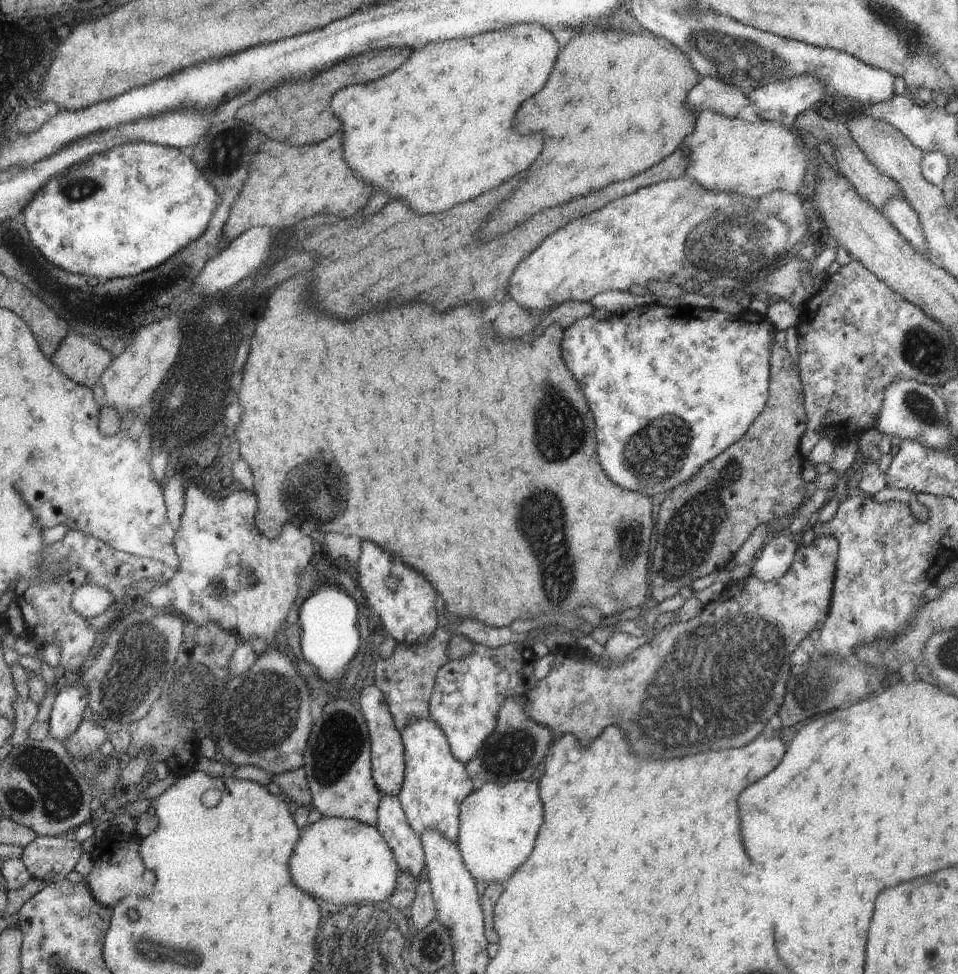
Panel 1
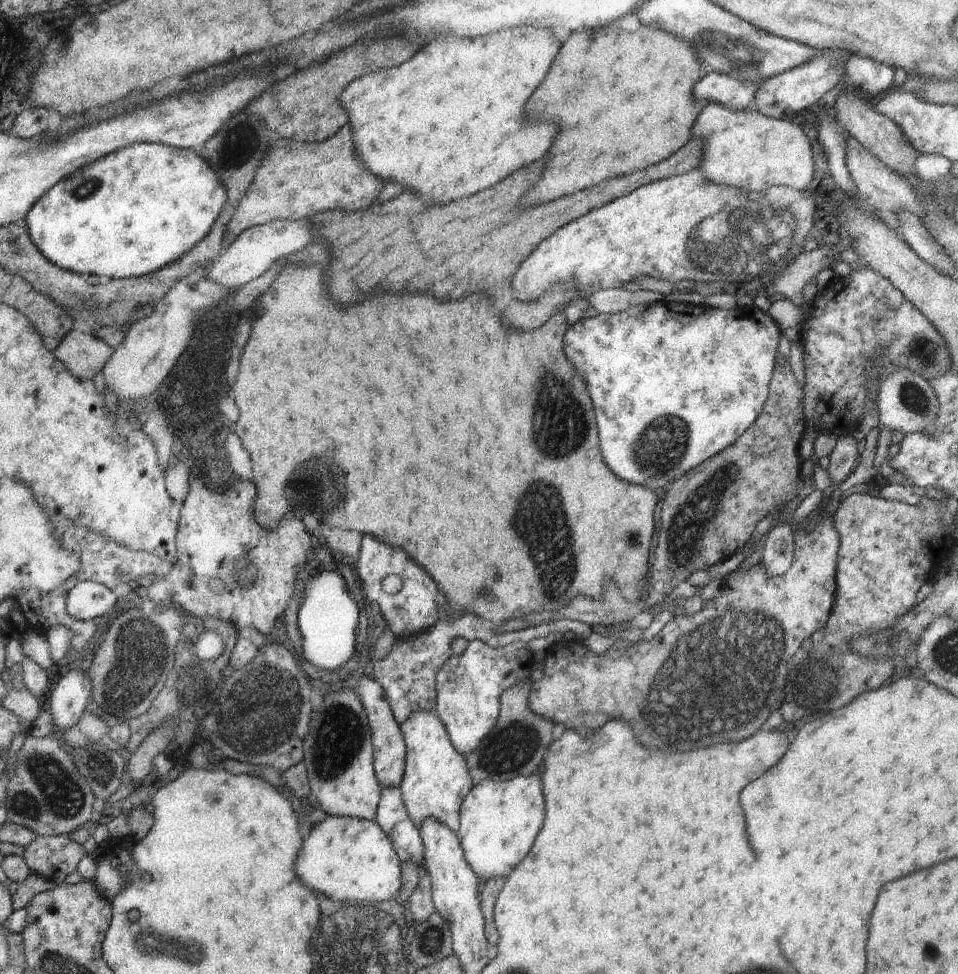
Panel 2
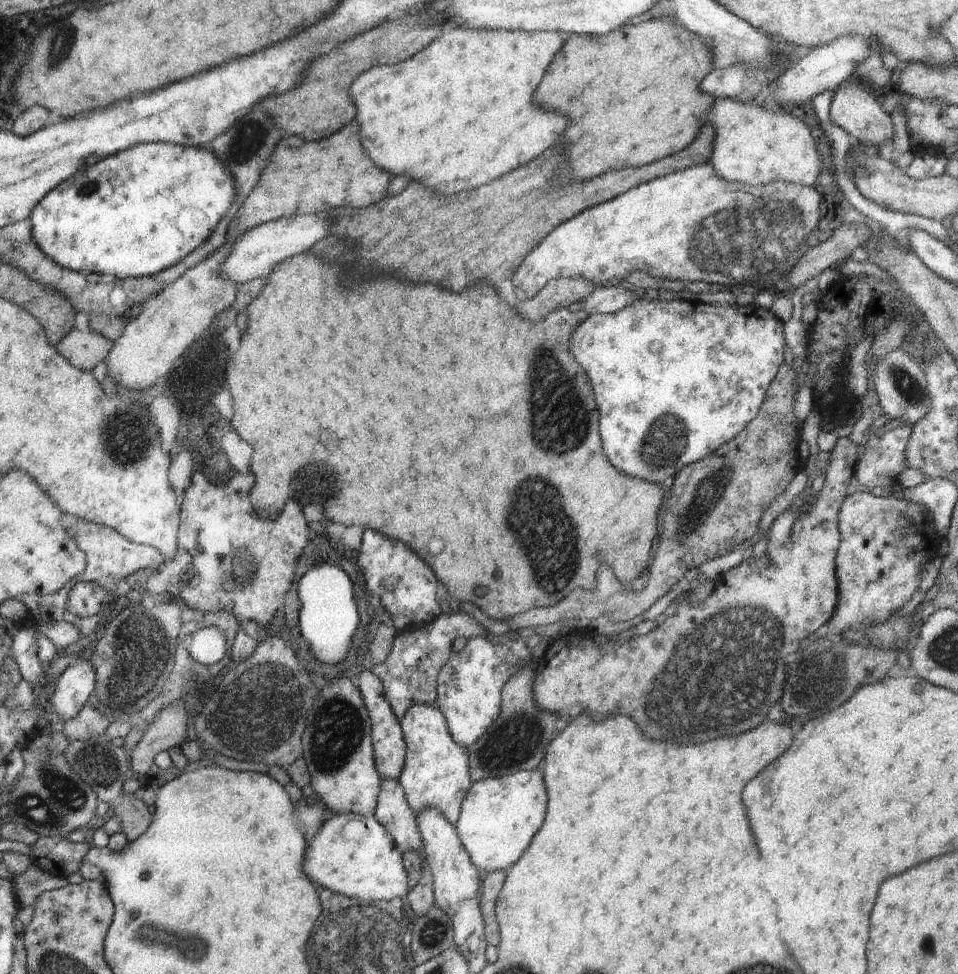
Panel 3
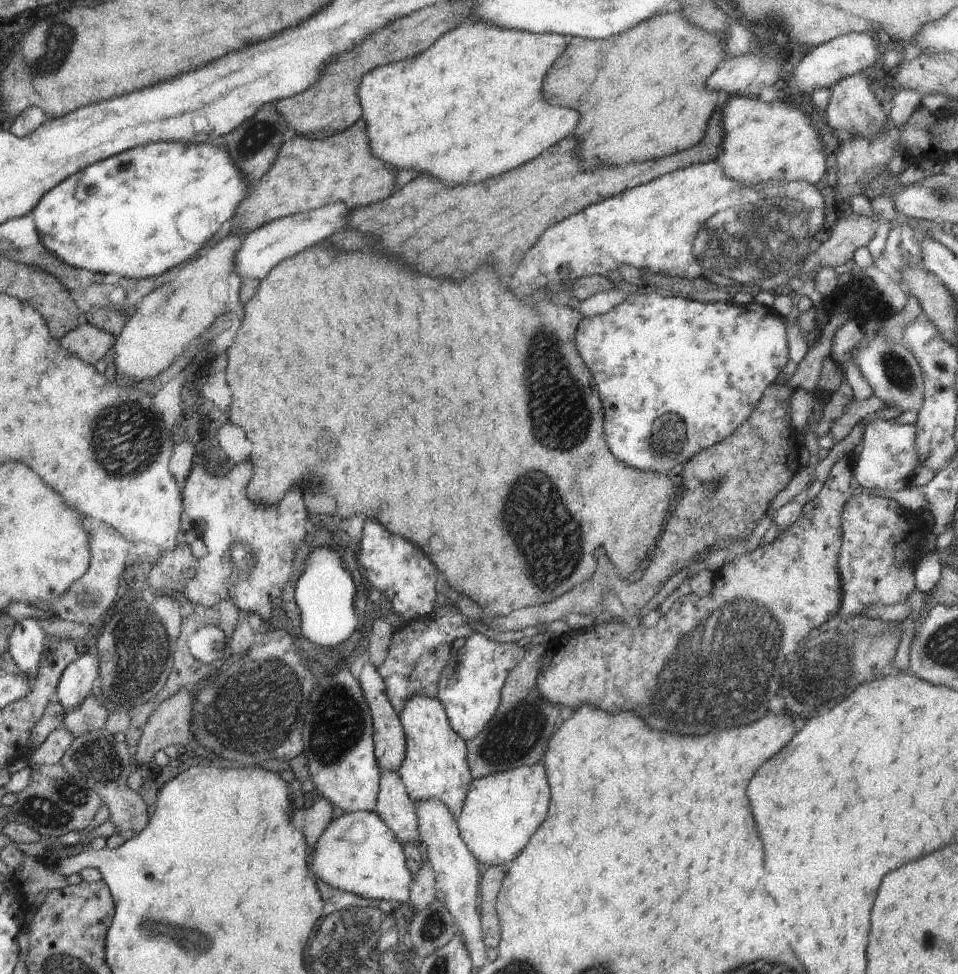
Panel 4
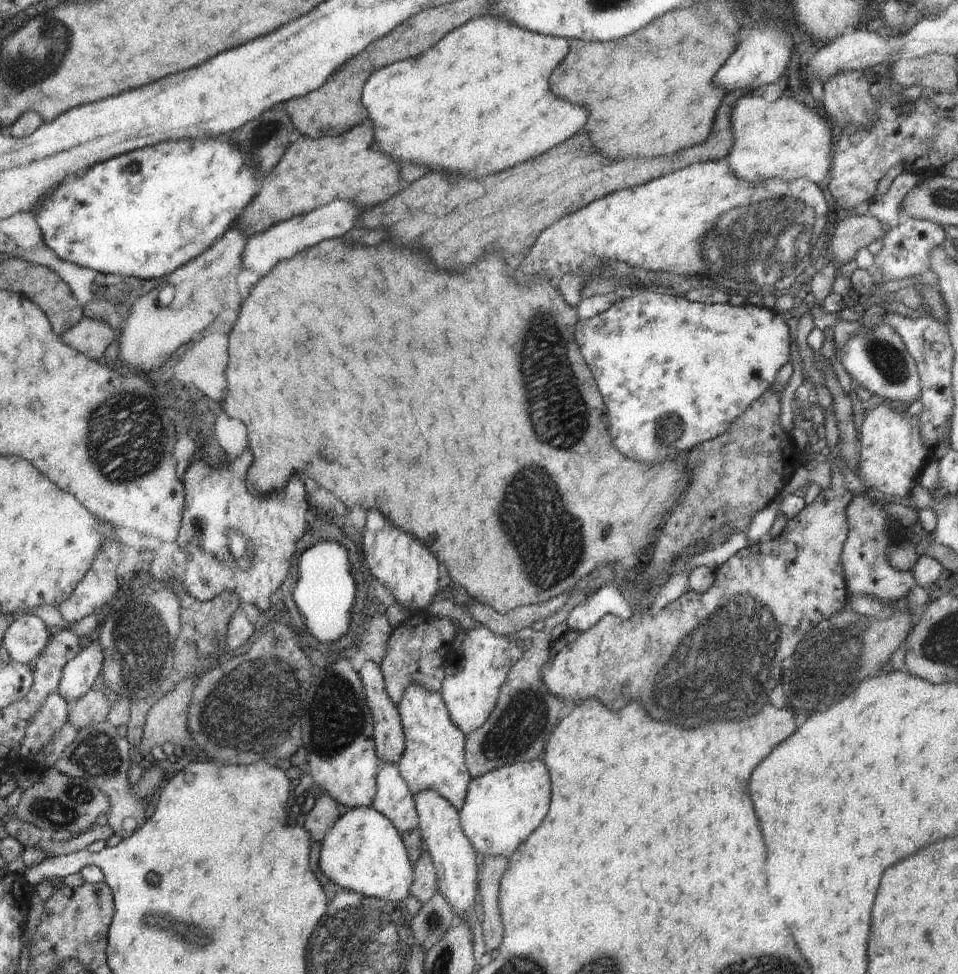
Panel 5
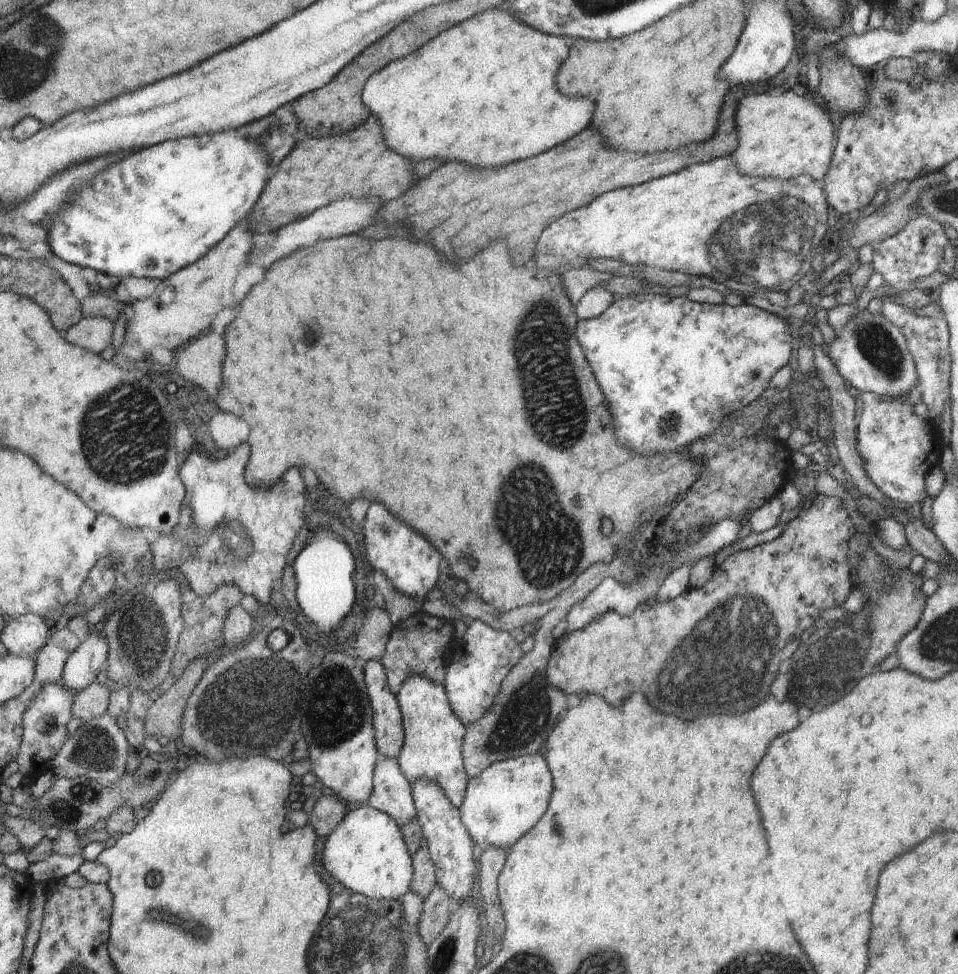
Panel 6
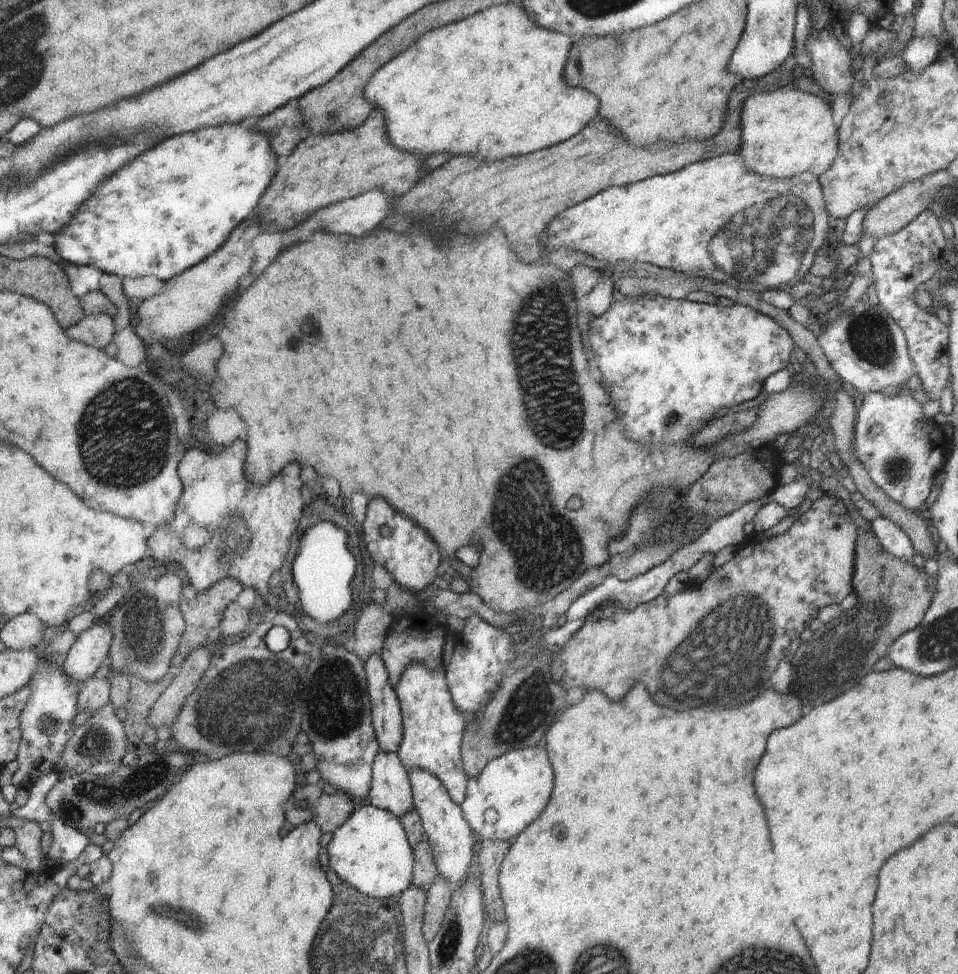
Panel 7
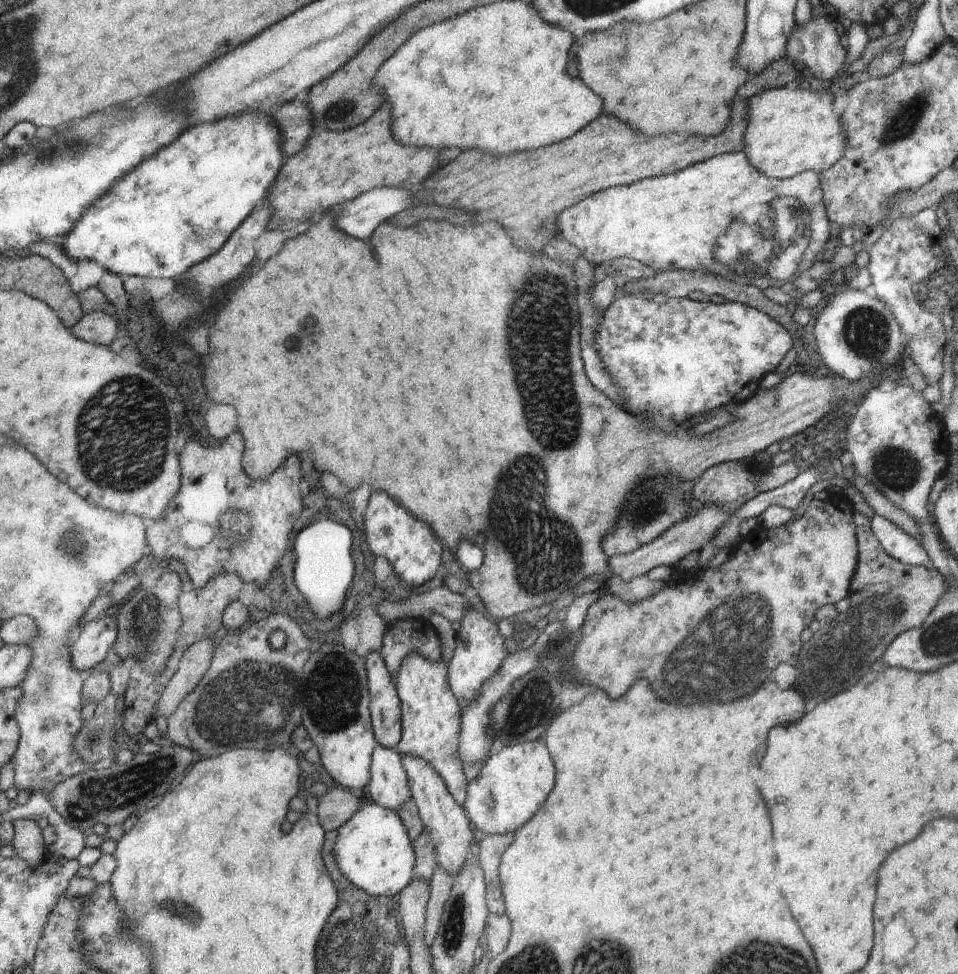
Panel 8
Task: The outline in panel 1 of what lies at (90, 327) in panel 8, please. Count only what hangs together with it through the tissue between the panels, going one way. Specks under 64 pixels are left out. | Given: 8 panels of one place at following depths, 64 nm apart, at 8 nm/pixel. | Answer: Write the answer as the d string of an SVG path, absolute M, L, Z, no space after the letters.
M69 332L52 355L54 366L70 380L94 388L113 356L88 336Z

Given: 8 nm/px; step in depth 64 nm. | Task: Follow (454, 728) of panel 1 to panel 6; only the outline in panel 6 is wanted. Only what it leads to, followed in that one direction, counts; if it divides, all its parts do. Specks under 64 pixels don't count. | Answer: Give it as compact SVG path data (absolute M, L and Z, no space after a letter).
M480 620L467 623L460 644L462 646L454 646L452 658L444 665L443 685L454 716L467 727L478 722L484 712L494 704L502 681L511 668L518 664L524 652L514 640L514 634L498 632Z

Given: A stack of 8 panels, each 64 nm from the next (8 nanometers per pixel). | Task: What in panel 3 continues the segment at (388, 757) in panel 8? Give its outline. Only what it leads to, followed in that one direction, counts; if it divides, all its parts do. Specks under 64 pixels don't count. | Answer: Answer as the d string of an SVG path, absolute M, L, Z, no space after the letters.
M399 780L382 781L375 817L390 832L400 854L404 852L422 853L423 842L417 816L408 806Z

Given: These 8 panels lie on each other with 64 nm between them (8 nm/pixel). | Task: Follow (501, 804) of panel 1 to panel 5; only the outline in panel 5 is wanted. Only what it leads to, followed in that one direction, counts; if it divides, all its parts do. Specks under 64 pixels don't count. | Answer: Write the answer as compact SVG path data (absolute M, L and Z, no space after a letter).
M541 758L516 762L470 779L464 804L459 810L460 826L472 848L488 856L509 859L514 850L540 826L550 804L550 776Z

